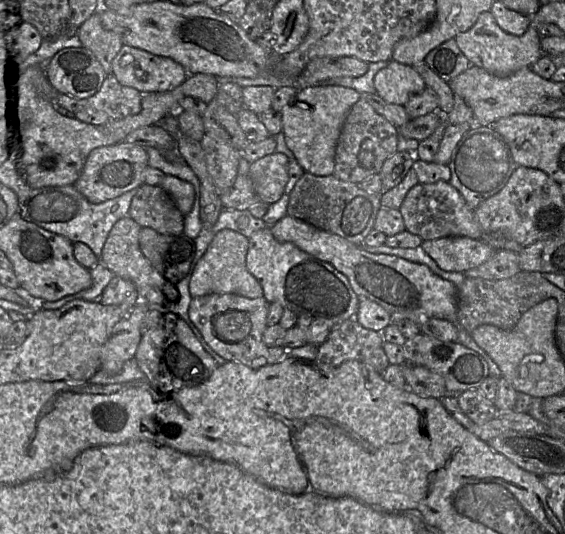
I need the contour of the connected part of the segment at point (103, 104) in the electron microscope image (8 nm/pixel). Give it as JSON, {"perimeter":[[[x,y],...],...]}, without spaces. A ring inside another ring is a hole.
{"perimeter":[[[106,75],[99,91],[87,98],[58,94],[56,104],[71,112],[92,109],[105,112],[112,119],[122,119],[140,113],[141,96],[138,90],[121,85],[112,75]]]}

